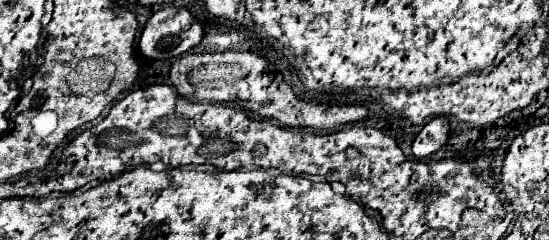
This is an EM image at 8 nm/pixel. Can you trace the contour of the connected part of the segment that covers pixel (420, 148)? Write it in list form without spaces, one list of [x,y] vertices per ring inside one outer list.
[[[435,117],[431,119],[421,131],[419,135],[415,137],[413,145],[411,145],[411,151],[417,159],[423,159],[431,153],[435,153],[445,141],[447,141],[447,135],[449,135],[449,123],[445,117]]]

